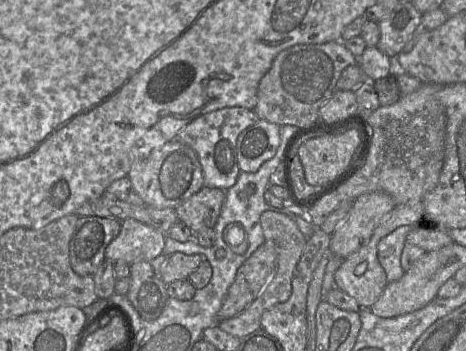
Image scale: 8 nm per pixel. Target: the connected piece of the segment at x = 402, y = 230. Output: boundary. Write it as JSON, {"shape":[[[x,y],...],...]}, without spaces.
{"shape":[[[421,219],[414,225],[404,225],[382,238],[378,244],[378,260],[383,267],[389,283],[401,279],[405,271],[401,265],[401,255],[407,235],[414,228],[422,229]]]}

